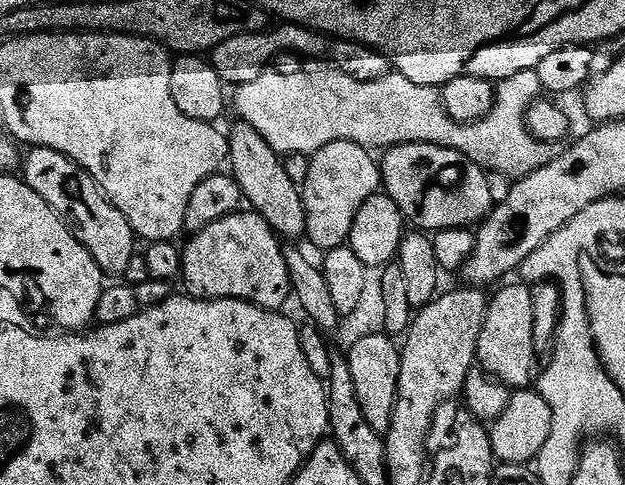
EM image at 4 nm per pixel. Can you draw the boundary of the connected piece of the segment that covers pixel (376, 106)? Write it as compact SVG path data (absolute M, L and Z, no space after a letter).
M272 69L263 71L261 77L234 88L233 107L235 103L238 118L256 130L261 137L265 137L270 147L283 157L312 156L333 141L353 141L368 149L376 149L375 147L390 149L398 147L400 143L432 143L438 147L460 151L478 167L491 173L496 171L499 175L507 175L509 179L518 181L550 163L557 154L555 143L536 139L528 129L528 109L536 102L542 90L540 77L535 70L523 70L521 73L515 73L513 77L498 80L494 107L490 114L475 123L458 123L456 119L449 117L449 113L443 108L442 94L436 88L413 85L413 81L409 81L401 74L392 73L377 81L353 81L353 77L345 77L345 73L334 69L326 70L315 71L312 75L303 70L289 76Z

